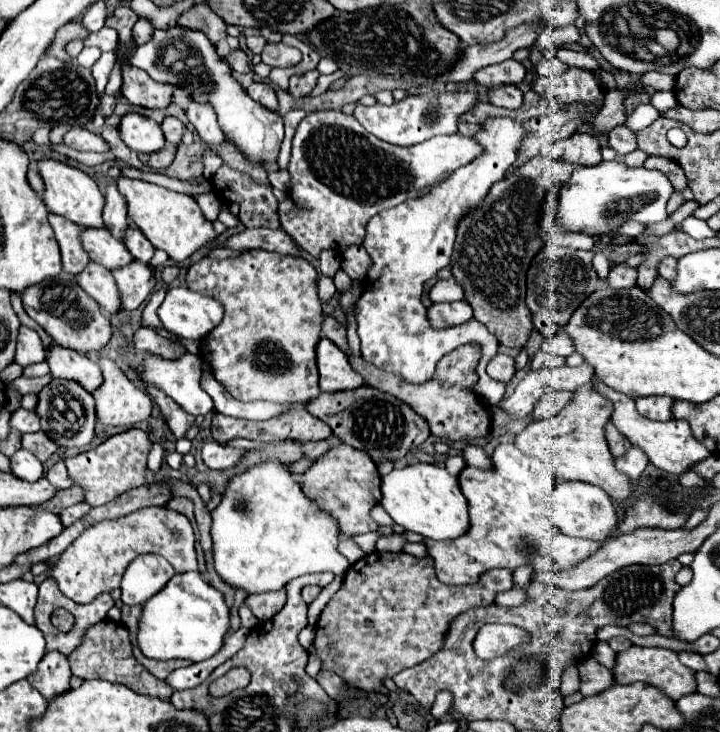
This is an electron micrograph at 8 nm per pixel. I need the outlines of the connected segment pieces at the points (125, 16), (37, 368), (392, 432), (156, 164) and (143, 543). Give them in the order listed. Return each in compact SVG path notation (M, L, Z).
M121 5L121 7L115 9L113 17L109 17L105 21L107 27L113 27L119 33L119 49L123 49L127 43L131 43L131 29L133 29L133 25L135 25L137 19L139 17L137 17L135 11L131 11L131 9L127 9L127 7Z
M46 361L30 365L23 369L23 376L29 378L42 377L50 372Z
M367 385L353 391L321 393L317 399L307 403L307 411L327 423L333 429L335 437L339 437L345 445L367 451L375 465L381 465L383 461L395 463L403 459L409 451L419 447L429 437L427 421L413 413L407 403Z
M163 149L157 153L149 153L149 155L139 155L141 163L153 167L153 169L165 169L169 167L169 163L173 163L175 159L175 151L173 149Z
M147 507L115 521L101 521L89 527L59 557L59 561L49 571L49 577L57 581L59 591L71 601L91 603L99 593L117 589L127 565L143 553L163 555L177 573L195 571L195 535L189 519L167 507Z

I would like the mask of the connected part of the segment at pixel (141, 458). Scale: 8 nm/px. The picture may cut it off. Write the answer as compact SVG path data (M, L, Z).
M129 429L119 435L109 437L95 449L85 453L73 455L65 459L69 477L85 487L85 499L91 499L91 507L99 507L117 499L121 493L145 485L145 471L147 471L147 455L151 451L151 441L143 429Z

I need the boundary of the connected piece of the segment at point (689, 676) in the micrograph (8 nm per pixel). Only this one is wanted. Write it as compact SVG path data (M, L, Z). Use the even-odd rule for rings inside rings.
M635 645L629 647L627 651L617 655L617 665L613 669L613 675L619 685L631 685L635 681L643 681L661 689L665 695L669 695L675 701L697 691L695 671L689 671L689 667L685 667L679 661L679 655L675 651L661 647L635 647Z

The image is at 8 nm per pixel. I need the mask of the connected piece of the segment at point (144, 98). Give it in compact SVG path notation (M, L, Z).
M125 59L119 63L123 71L123 87L121 93L133 105L145 109L165 109L173 99L173 85L153 81L145 71L137 67L127 67Z

